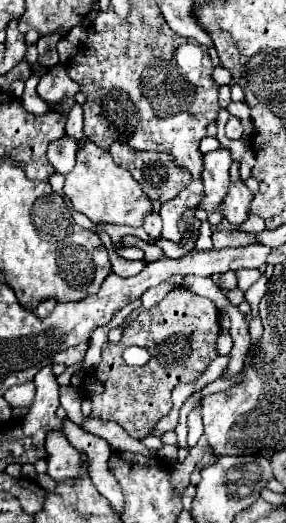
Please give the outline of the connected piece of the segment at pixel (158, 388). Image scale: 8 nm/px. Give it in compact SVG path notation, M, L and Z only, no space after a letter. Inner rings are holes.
M174 288L156 306L152 306L148 310L142 308L138 318L124 328L124 336L118 344L110 344L110 348L106 348L106 342L104 342L102 362L98 364L96 370L86 374L86 378L98 380L104 386L104 390L100 394L88 392L88 398L92 400L92 416L100 418L100 420L118 422L132 438L148 436L152 432L152 428L156 426L156 422L172 410L172 400L170 400L172 388L180 382L198 380L198 376L206 370L206 366L216 358L216 338L218 338L218 334L220 334L220 324L218 324L218 308L214 306L214 302L208 300L208 298L202 298L202 296L198 296L198 294L194 294L186 288ZM128 346L146 348L152 354L152 360L146 366L128 366L122 360L122 352Z

